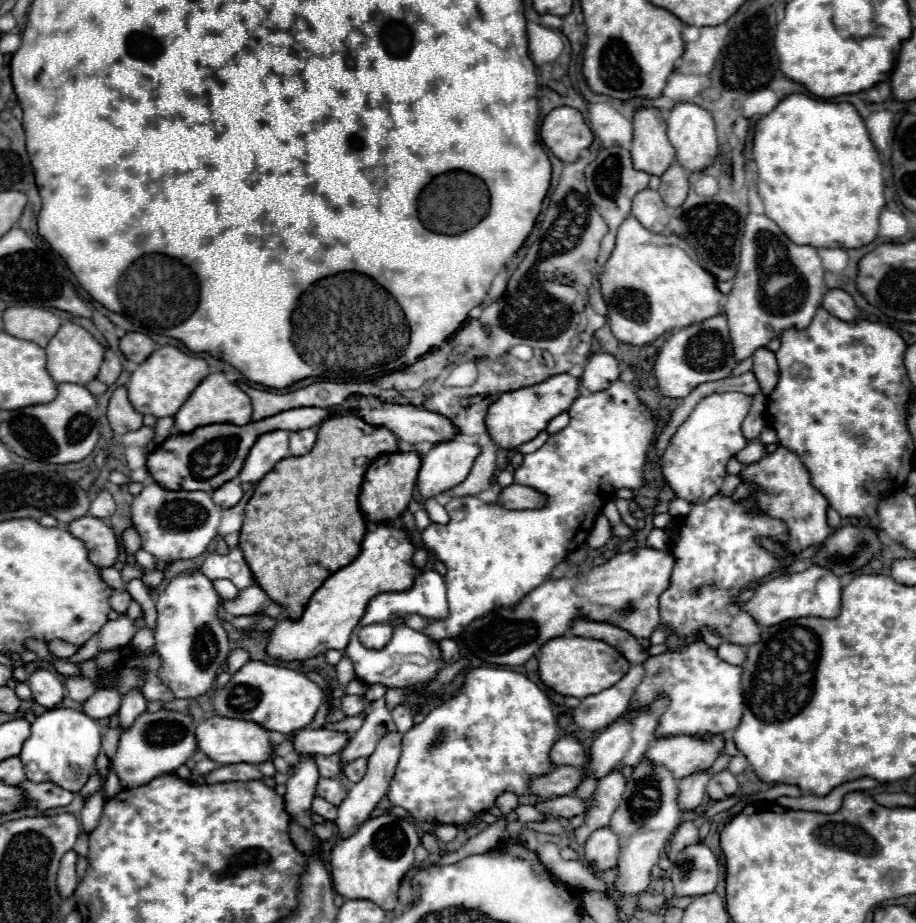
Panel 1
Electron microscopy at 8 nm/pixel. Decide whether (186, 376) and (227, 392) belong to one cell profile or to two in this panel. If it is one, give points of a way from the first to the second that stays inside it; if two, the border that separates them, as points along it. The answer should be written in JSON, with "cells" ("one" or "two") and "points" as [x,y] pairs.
{"cells":"two","points":[[173,418],[180,410],[180,407],[188,400],[192,391],[195,391],[196,387],[210,374],[210,371]]}

